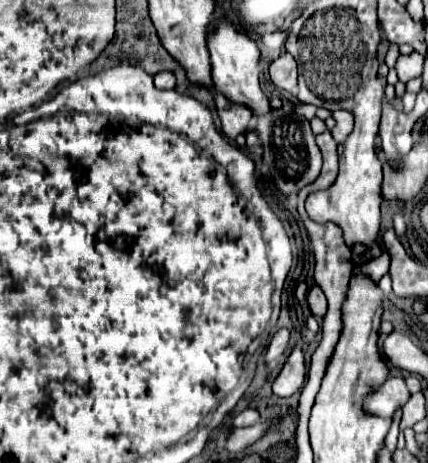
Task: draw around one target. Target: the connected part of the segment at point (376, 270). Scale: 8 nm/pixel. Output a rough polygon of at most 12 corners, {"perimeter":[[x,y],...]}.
{"perimeter":[[384,249],[371,264],[354,267],[352,273],[366,274],[376,285],[388,272],[389,253]]}

